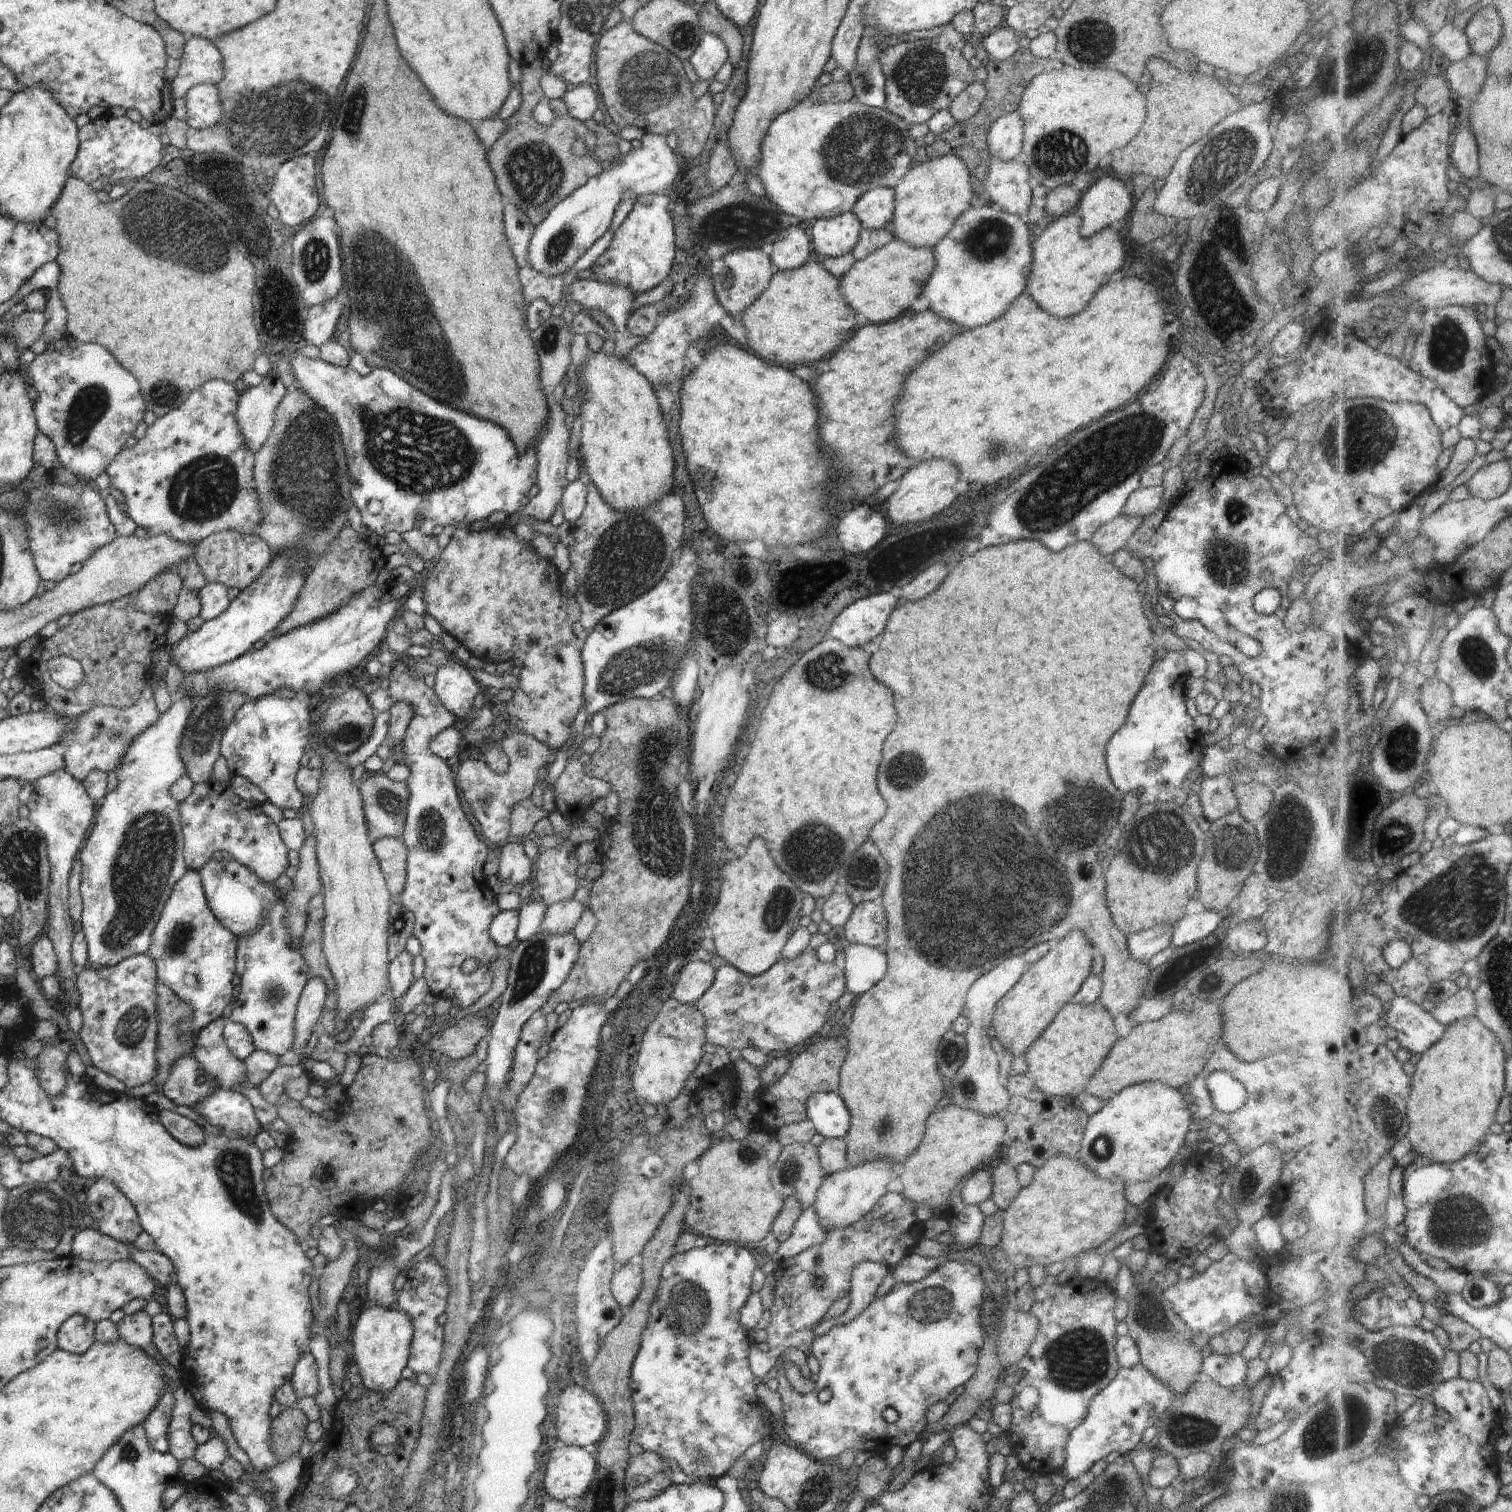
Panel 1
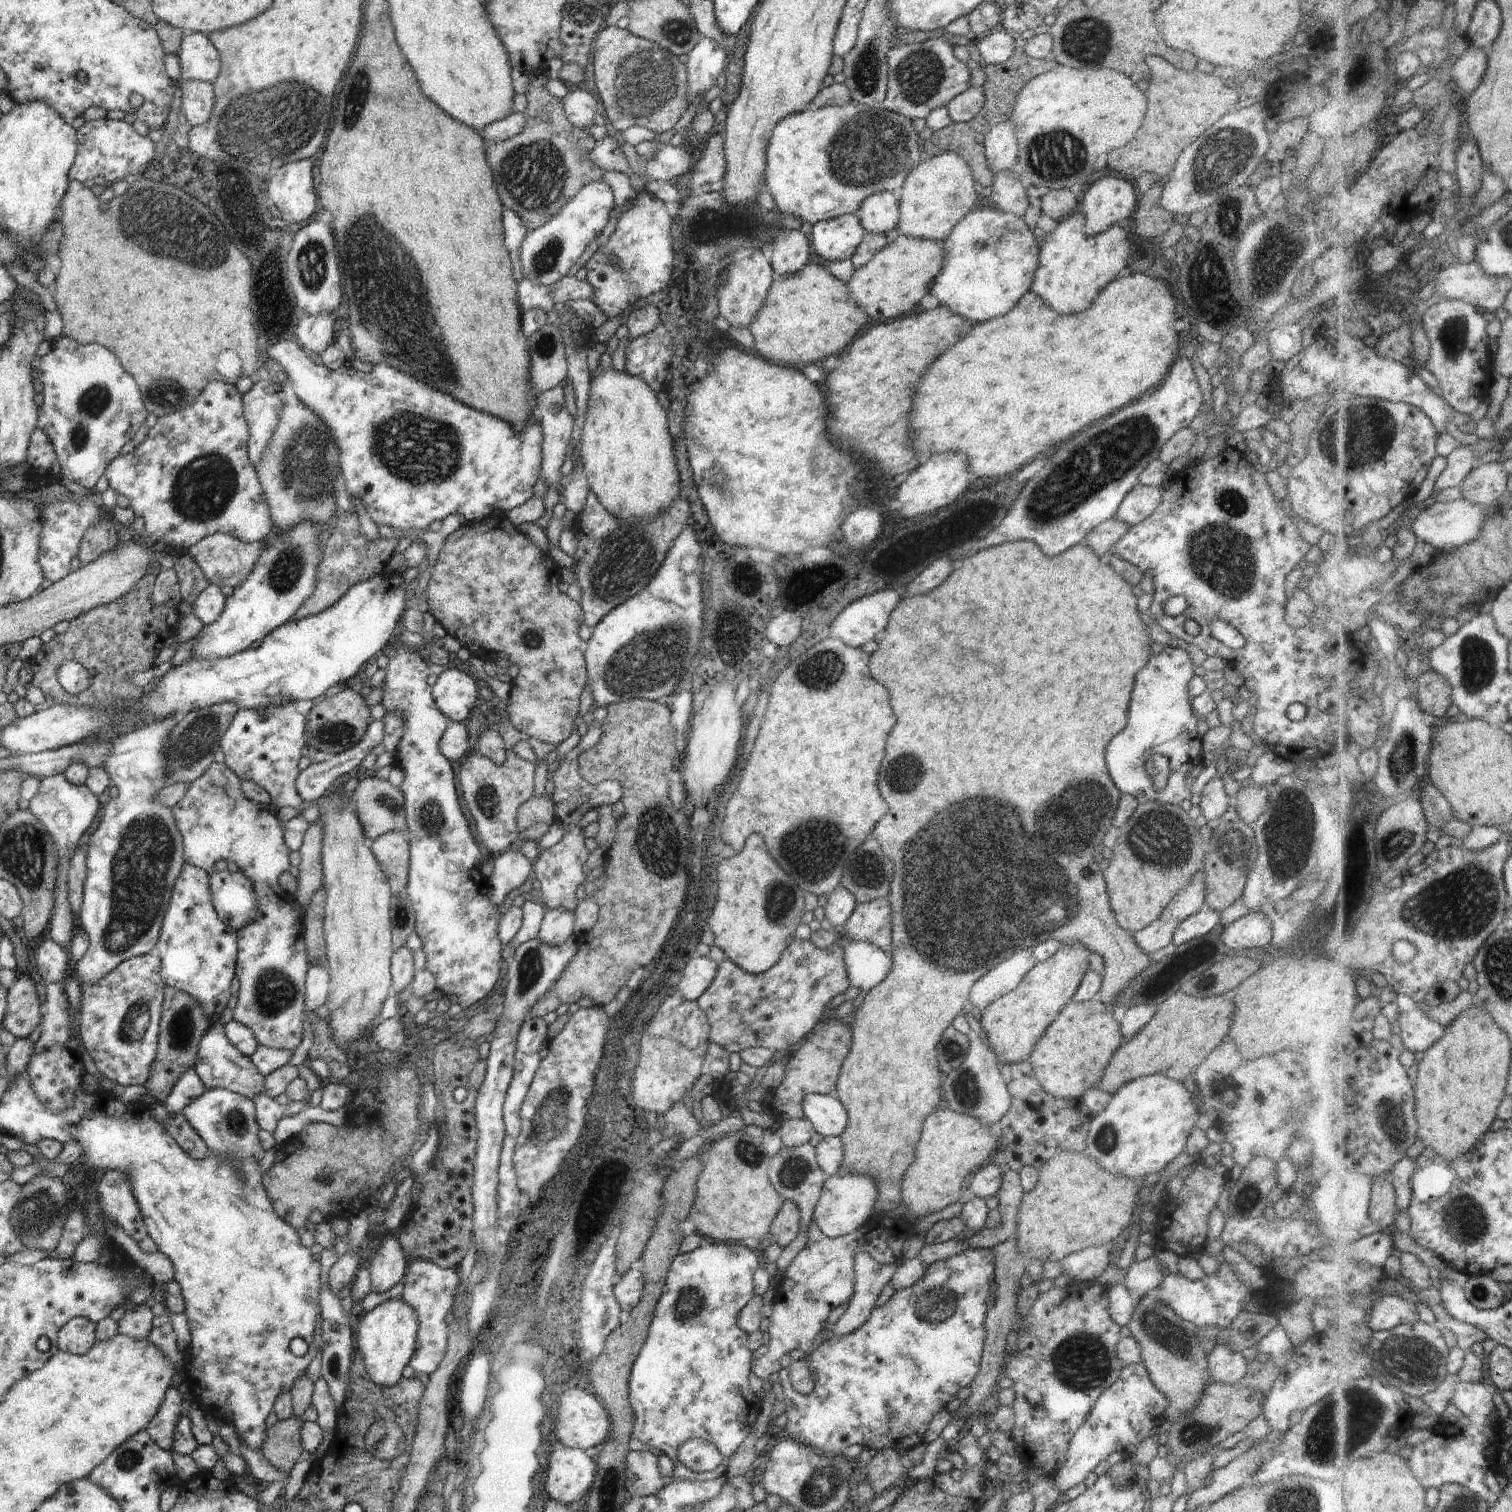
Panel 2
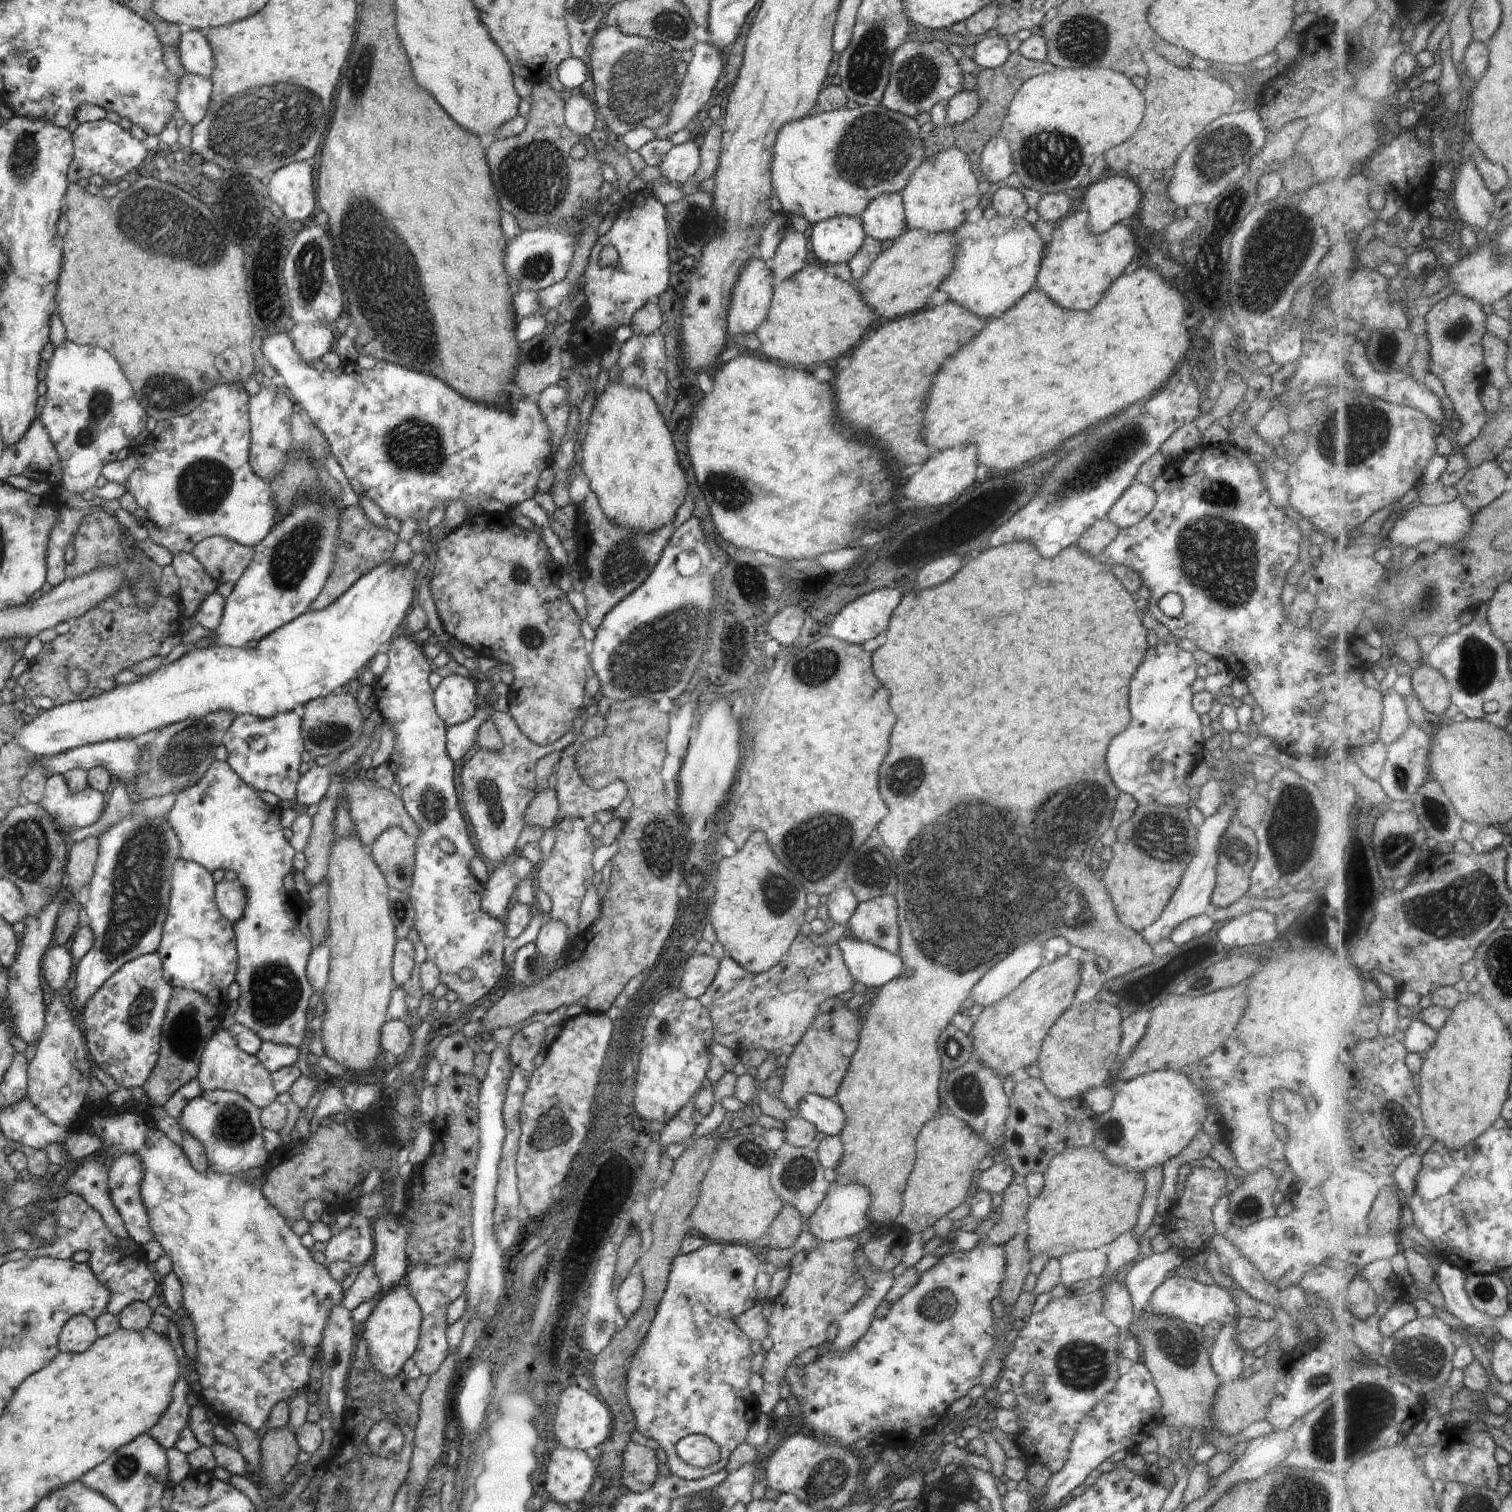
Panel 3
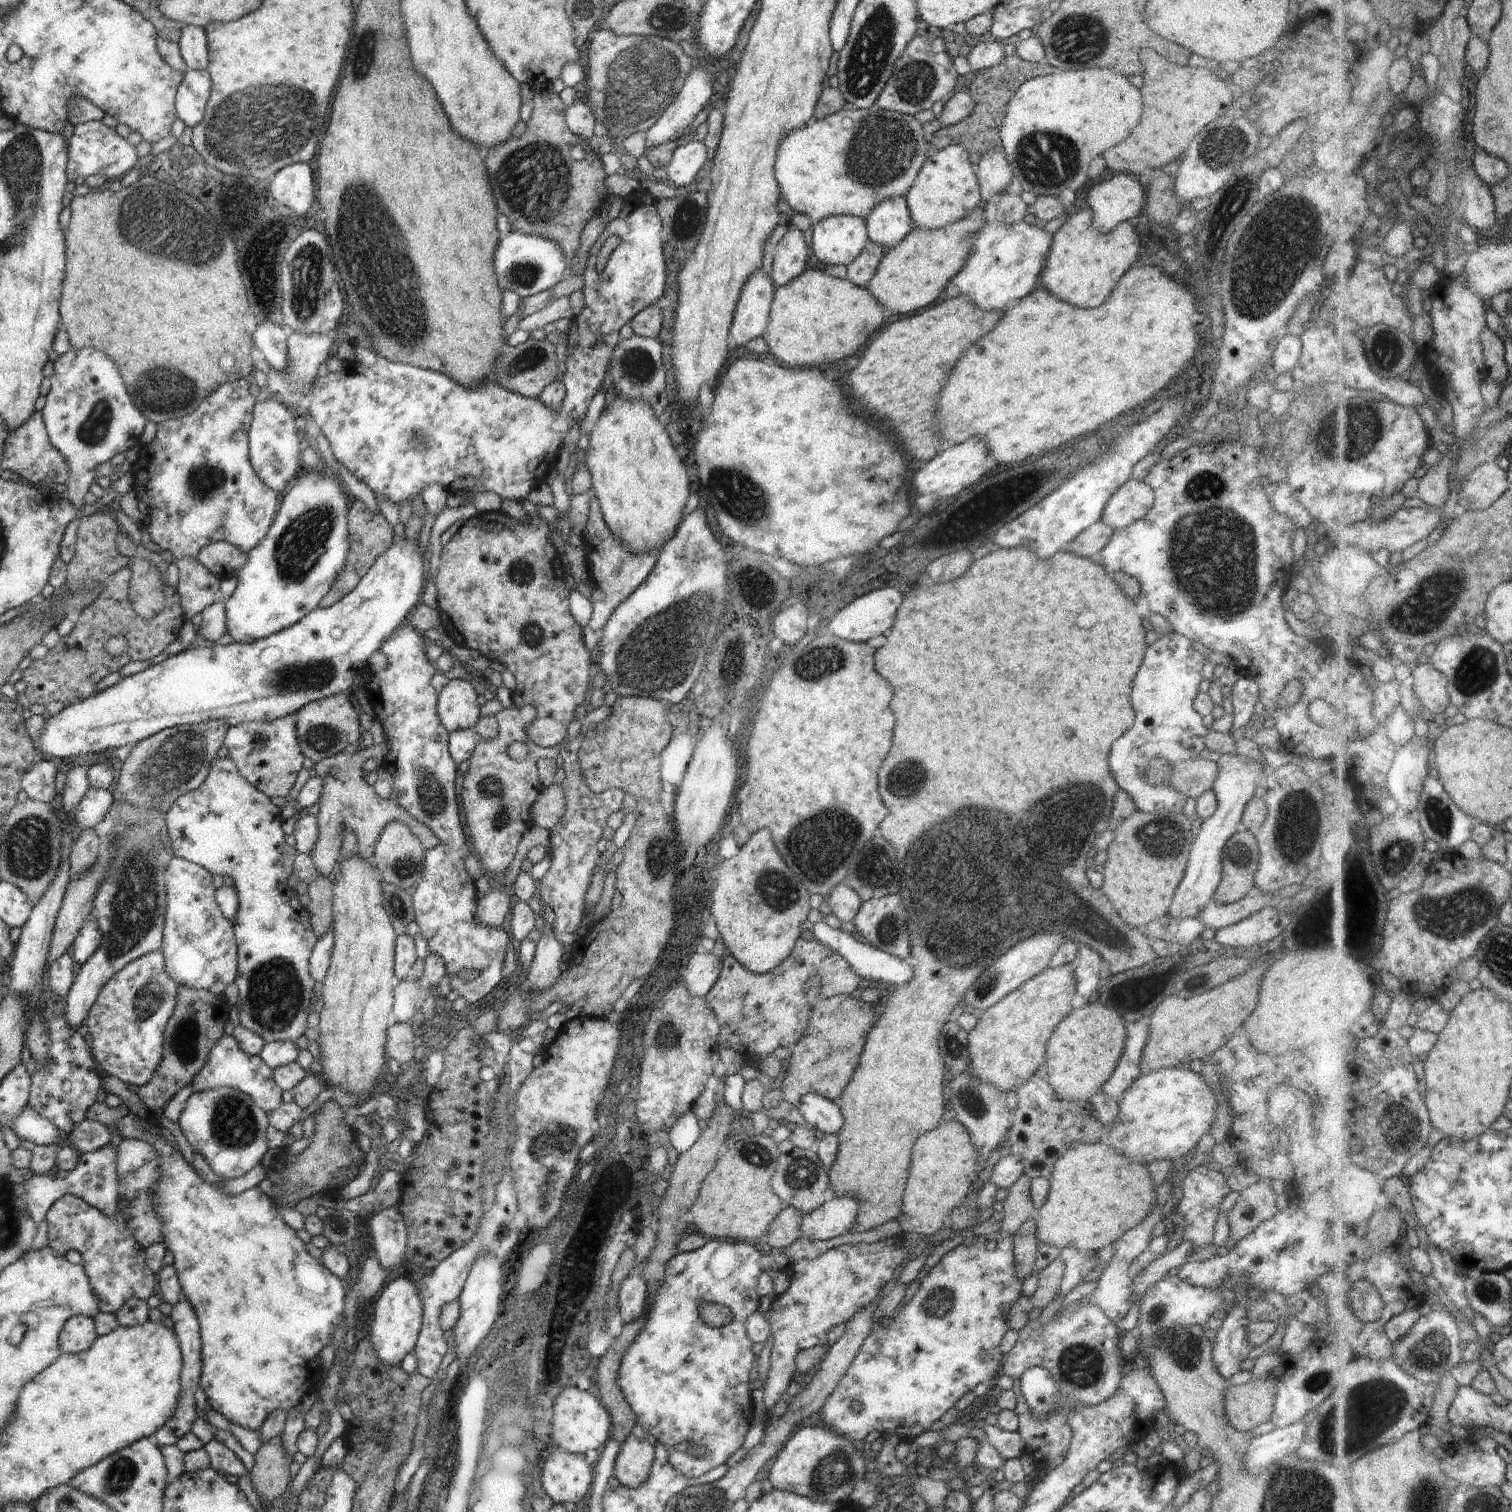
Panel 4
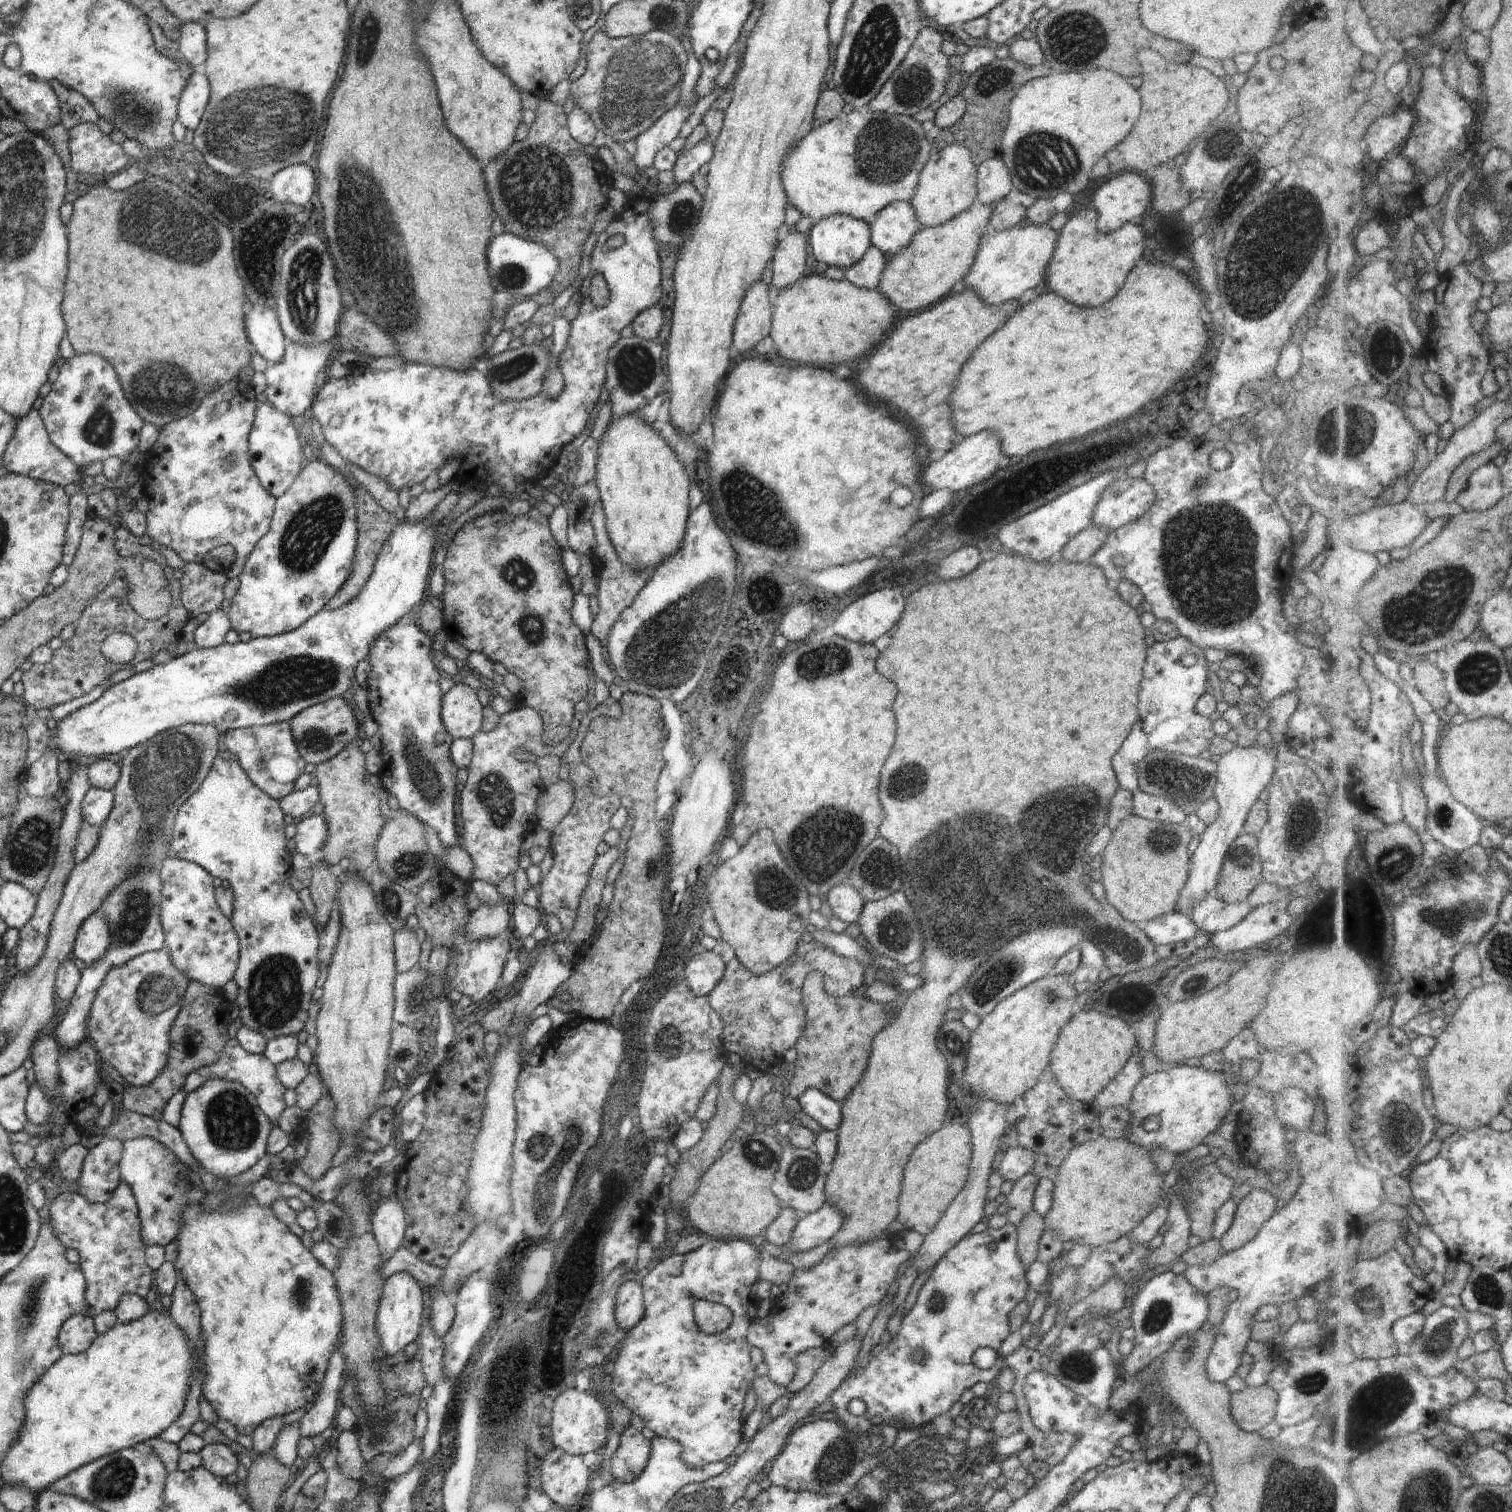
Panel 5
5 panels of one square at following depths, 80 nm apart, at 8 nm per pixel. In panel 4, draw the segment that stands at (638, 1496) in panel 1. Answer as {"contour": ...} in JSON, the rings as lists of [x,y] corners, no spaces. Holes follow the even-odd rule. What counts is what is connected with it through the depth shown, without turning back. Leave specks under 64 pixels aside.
{"contour":[[[631,1433],[616,1458],[614,1476],[626,1489],[639,1489],[650,1480],[655,1451],[647,1441],[638,1440]]]}

